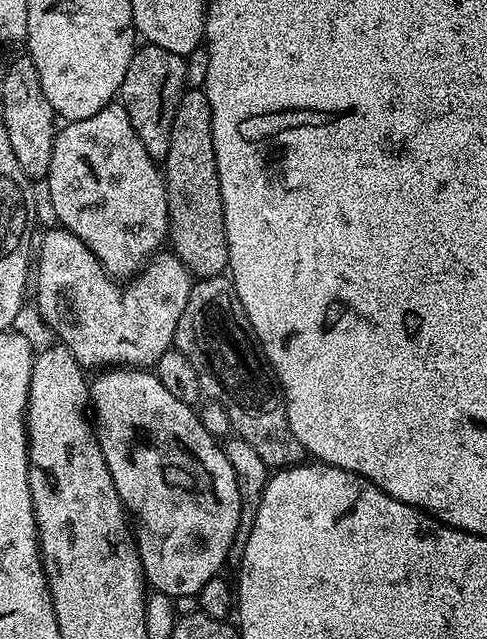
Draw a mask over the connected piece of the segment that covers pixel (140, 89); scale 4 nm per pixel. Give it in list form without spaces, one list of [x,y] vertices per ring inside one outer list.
[[[145,43],[134,50],[131,65],[127,65],[127,77],[123,77],[119,101],[127,109],[135,133],[139,133],[139,141],[143,141],[143,149],[147,149],[152,159],[164,161],[171,149],[171,125],[186,90],[185,59],[182,56],[167,53],[167,49],[159,49],[154,43]]]

